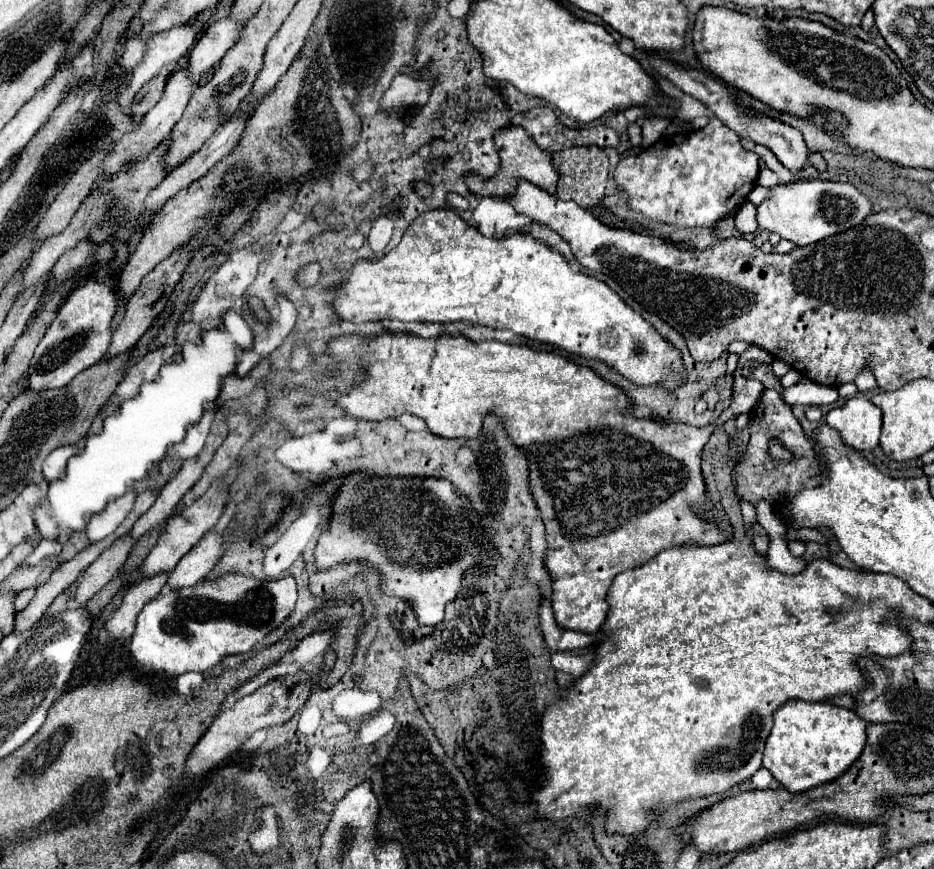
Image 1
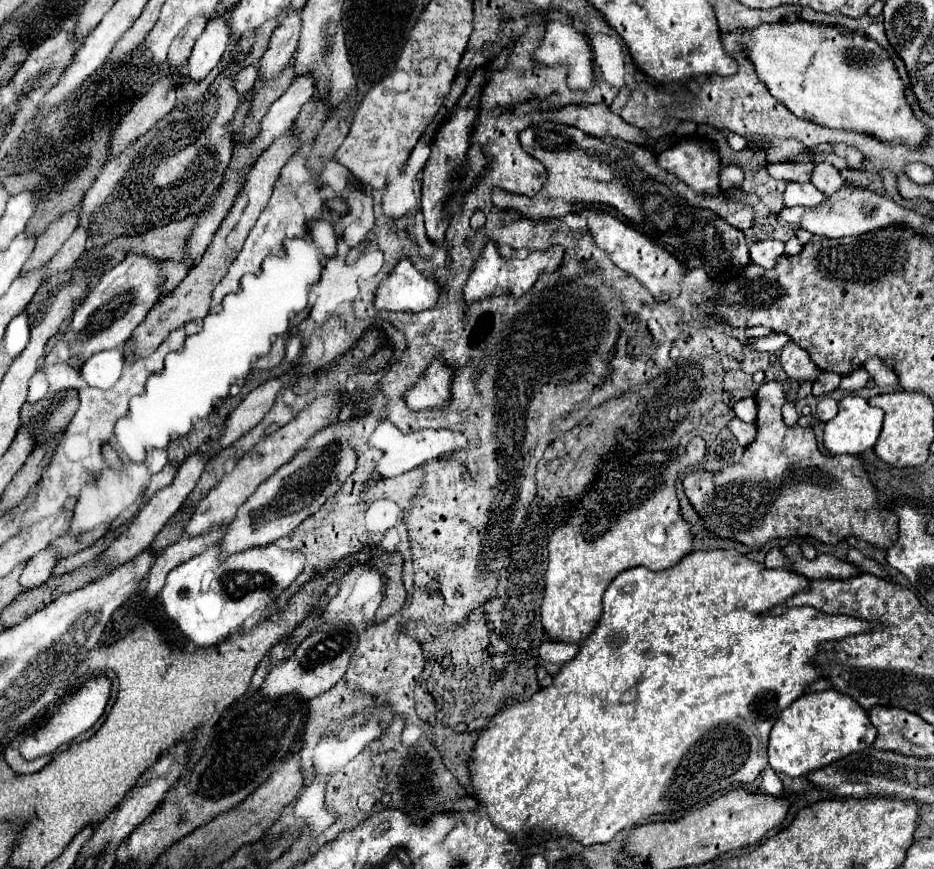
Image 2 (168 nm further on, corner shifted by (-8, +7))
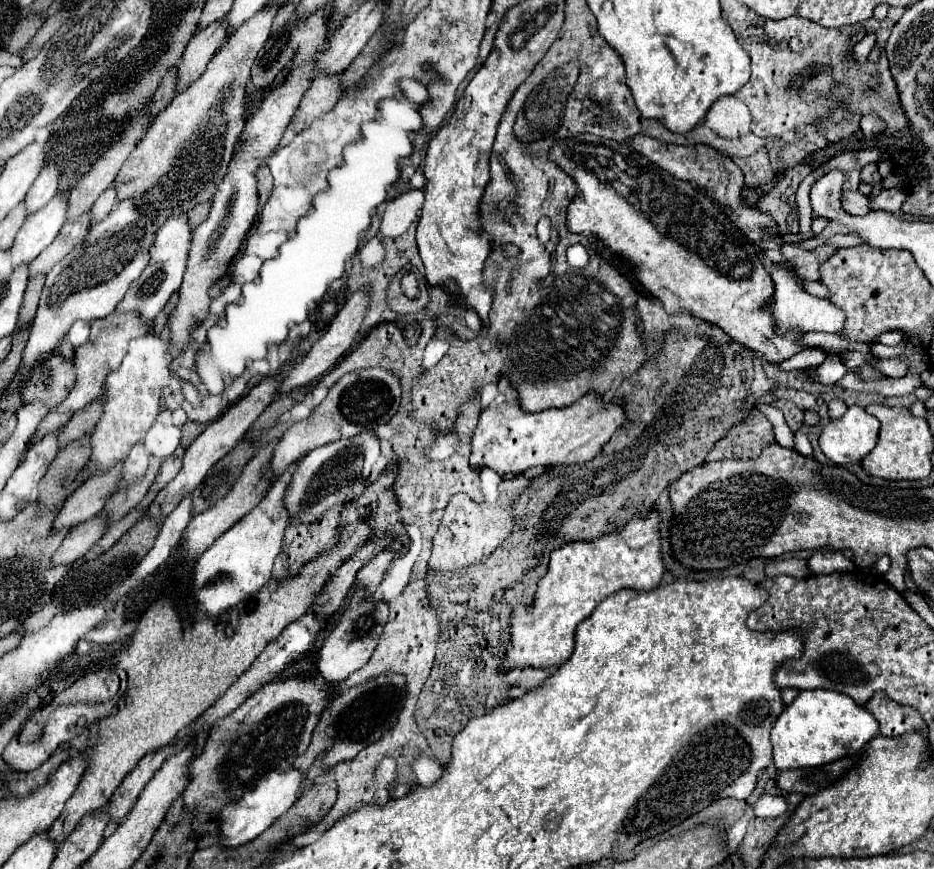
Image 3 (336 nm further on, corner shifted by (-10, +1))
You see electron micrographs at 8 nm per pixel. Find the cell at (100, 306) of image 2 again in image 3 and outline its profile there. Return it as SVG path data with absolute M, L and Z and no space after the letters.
M176 215L172 219L168 219L156 235L156 243L150 251L150 263L144 269L144 273L132 283L130 291L126 293L124 301L118 305L116 313L120 311L132 311L138 309L140 315L148 321L154 321L154 317L160 313L160 309L166 305L166 301L170 299L170 295L174 291L180 289L182 283L182 275L186 269L186 259L188 259L188 249L190 249L190 241L192 241L192 229L188 225L188 215Z

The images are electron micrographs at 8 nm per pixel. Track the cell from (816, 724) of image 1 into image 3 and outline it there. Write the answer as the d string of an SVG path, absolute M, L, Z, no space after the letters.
M826 689L800 691L798 697L784 707L770 731L778 771L826 765L836 759L856 755L876 735L878 721L870 715L870 711L856 705L848 695Z

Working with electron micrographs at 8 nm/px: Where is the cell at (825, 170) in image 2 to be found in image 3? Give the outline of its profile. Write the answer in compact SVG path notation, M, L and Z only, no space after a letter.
M850 191L846 193L846 197L842 197L842 207L850 213L850 215L866 215L870 213L870 197L858 193L858 191Z

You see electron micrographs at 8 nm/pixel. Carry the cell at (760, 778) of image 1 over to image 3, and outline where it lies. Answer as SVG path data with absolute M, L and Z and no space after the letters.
M762 795L756 803L750 805L750 809L756 817L780 817L786 813L788 803L778 795Z

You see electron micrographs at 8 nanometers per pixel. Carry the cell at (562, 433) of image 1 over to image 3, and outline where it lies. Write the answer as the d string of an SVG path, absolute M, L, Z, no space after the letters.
M650 511L646 517L636 515L624 529L618 533L610 533L602 539L590 543L566 543L560 549L554 549L550 555L548 573L538 581L534 599L530 603L520 603L514 607L510 617L510 647L506 649L504 663L498 671L512 671L512 669L554 669L560 667L574 651L574 631L580 621L584 621L594 607L612 593L620 589L636 589L638 593L656 589L662 575L664 563L660 559L660 537L658 537L658 523L660 517L656 511Z

